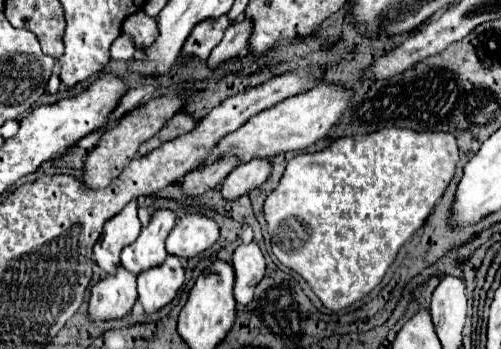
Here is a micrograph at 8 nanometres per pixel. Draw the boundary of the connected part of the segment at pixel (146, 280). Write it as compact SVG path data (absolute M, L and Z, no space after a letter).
M167 256L167 260L159 268L149 268L137 276L137 292L139 302L145 314L155 314L173 298L185 280L183 266L179 258Z

